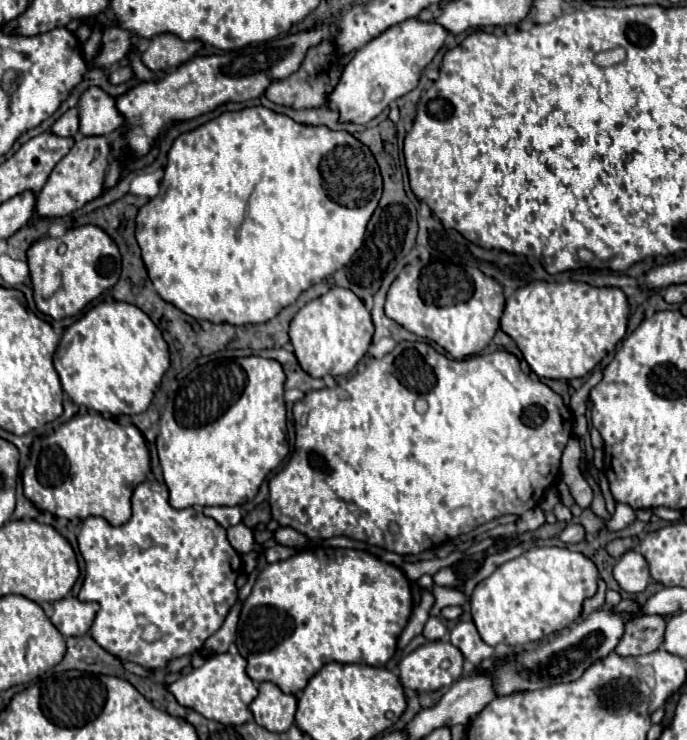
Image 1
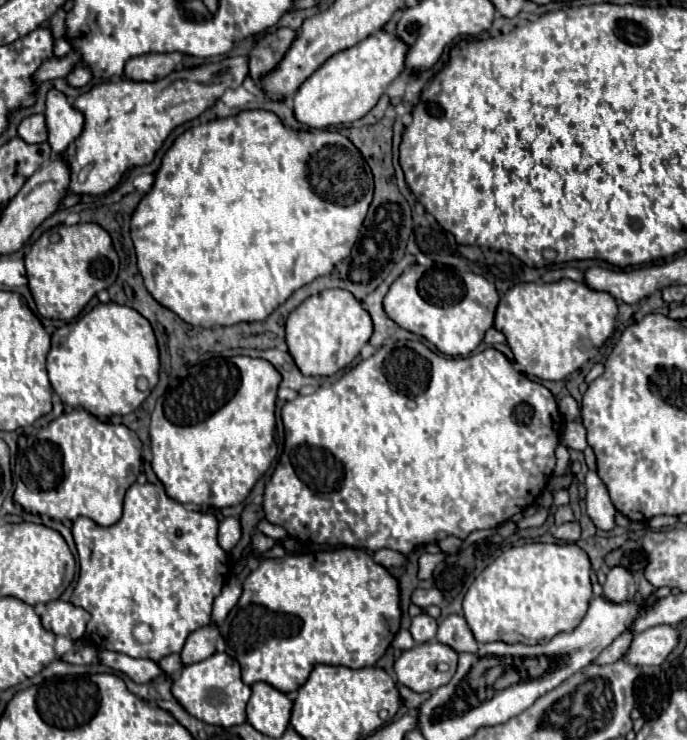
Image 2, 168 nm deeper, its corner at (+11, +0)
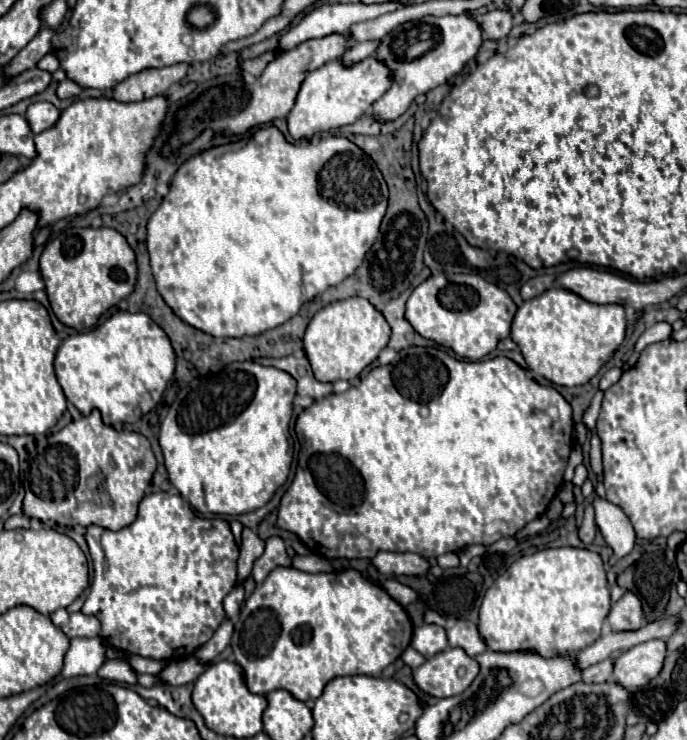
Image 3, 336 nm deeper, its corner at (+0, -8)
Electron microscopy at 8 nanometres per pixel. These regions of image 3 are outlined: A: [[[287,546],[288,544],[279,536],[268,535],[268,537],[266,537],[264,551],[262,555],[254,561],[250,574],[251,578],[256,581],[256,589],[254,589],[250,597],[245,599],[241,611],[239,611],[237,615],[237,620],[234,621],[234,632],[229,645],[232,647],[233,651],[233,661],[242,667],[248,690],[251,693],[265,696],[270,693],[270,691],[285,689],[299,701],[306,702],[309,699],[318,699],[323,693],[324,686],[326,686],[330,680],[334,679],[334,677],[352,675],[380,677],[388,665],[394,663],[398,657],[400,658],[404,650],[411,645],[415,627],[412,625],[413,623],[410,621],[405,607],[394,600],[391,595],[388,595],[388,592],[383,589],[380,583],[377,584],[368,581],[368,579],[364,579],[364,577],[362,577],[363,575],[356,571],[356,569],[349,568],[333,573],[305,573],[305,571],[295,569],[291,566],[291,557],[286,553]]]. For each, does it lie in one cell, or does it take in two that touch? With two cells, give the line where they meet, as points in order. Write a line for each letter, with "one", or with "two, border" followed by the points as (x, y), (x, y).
A: two, border (291, 566), (276, 566), (256, 586)

